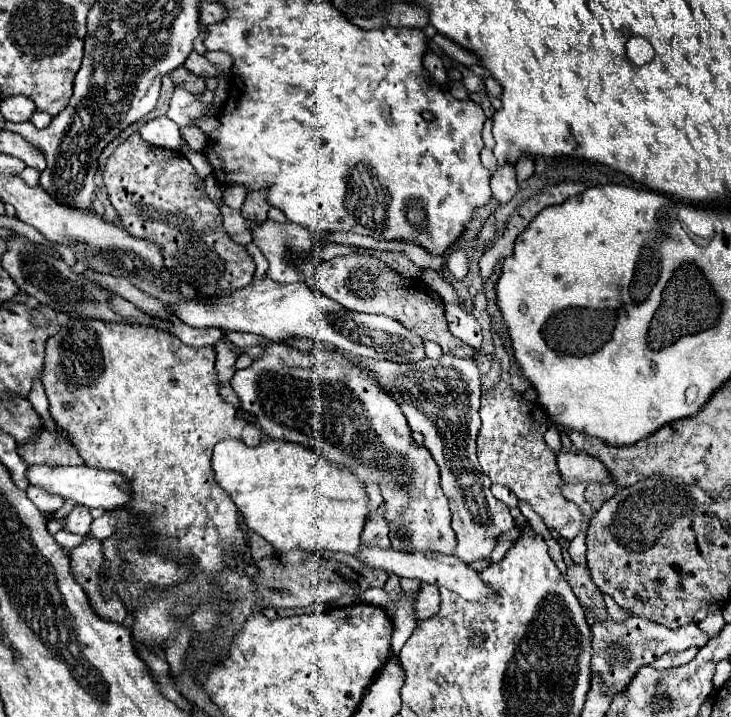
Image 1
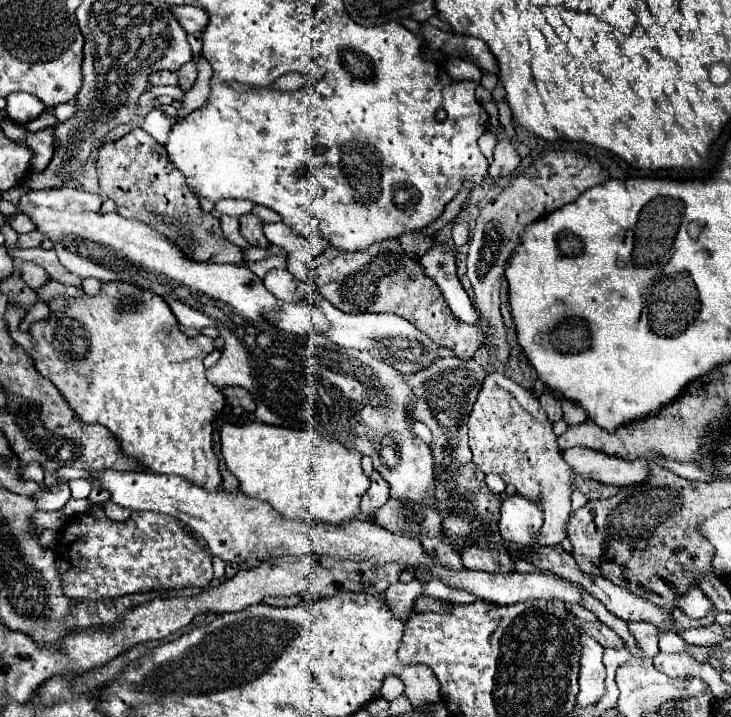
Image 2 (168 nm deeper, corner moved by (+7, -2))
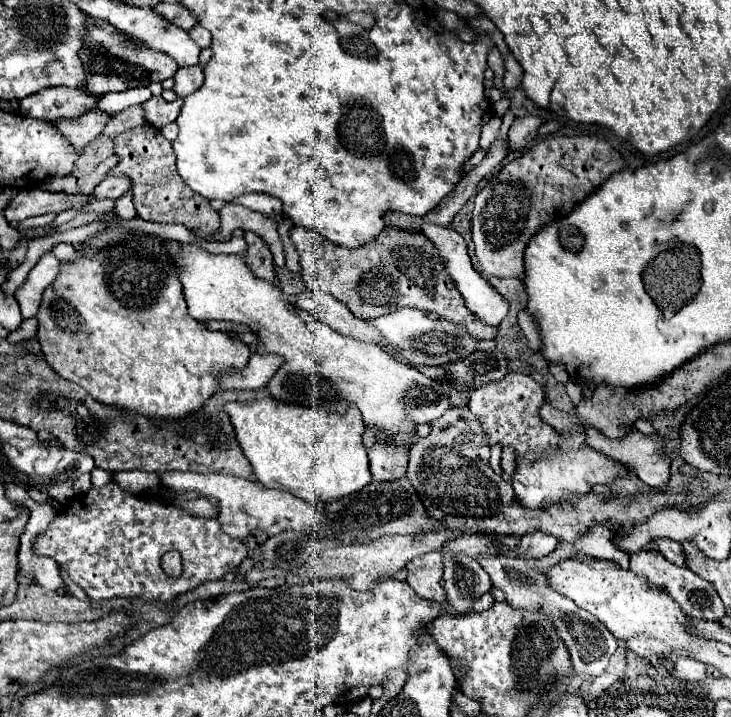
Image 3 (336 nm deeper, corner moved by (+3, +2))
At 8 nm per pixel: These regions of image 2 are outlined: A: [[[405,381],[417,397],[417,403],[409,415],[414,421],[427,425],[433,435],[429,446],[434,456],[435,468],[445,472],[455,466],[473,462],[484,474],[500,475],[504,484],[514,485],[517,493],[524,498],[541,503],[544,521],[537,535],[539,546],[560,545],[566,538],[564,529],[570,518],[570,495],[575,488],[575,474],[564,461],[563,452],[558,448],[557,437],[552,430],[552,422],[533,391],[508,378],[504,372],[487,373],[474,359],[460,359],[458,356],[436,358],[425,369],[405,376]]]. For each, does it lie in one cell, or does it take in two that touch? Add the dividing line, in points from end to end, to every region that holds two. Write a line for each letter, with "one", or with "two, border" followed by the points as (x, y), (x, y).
A: two, border (489, 373), (483, 380), (466, 419), (468, 446), (472, 455), (472, 461)

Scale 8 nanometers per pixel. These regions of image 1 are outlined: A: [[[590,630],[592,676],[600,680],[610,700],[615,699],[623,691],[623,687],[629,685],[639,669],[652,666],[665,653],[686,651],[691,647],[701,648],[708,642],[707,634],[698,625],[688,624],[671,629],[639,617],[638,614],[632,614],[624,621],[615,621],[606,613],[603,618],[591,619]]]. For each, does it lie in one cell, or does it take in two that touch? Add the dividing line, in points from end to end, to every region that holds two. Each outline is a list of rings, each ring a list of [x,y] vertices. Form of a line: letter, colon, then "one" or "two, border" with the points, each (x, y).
A: one

